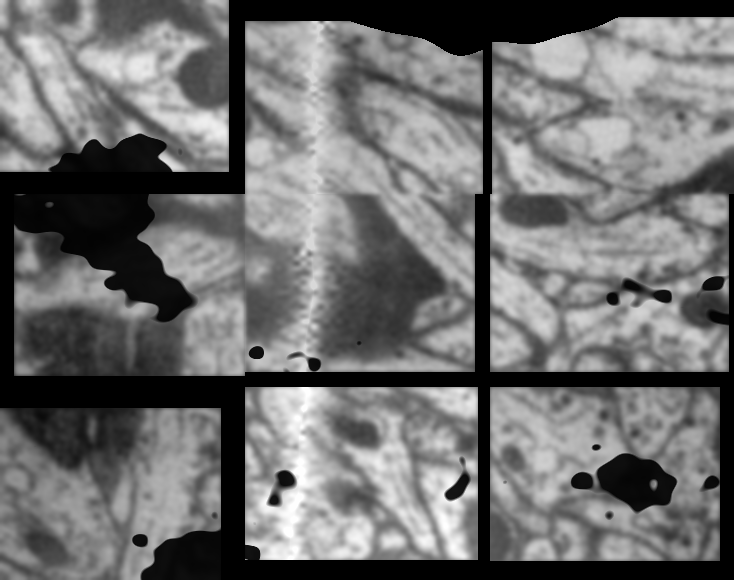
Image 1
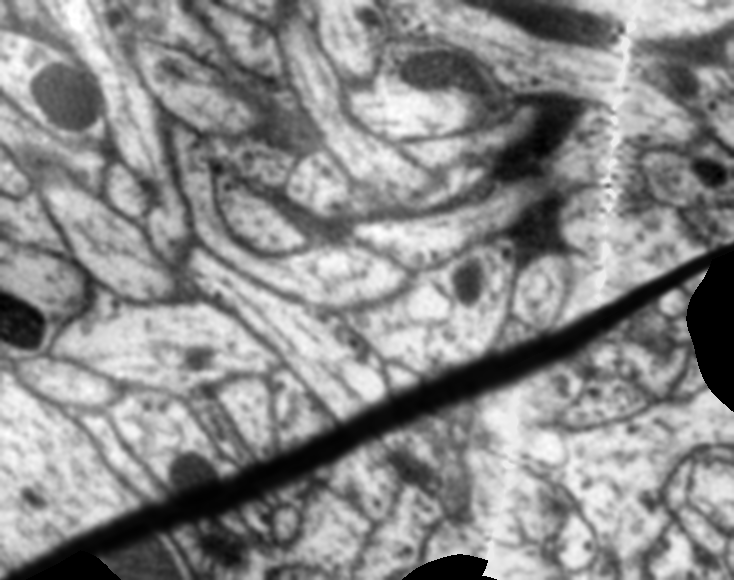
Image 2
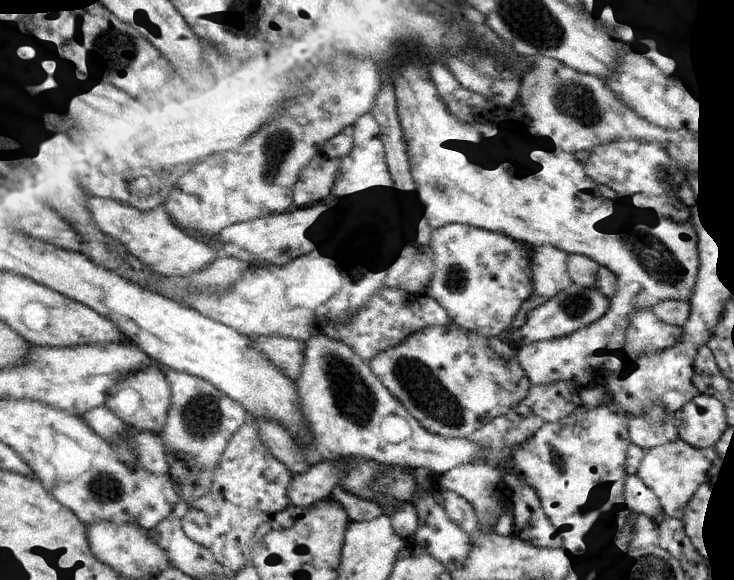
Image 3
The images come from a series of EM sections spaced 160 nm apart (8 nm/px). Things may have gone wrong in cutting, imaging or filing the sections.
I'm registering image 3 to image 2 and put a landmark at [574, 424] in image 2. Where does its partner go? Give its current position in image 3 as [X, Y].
[522, 423]

